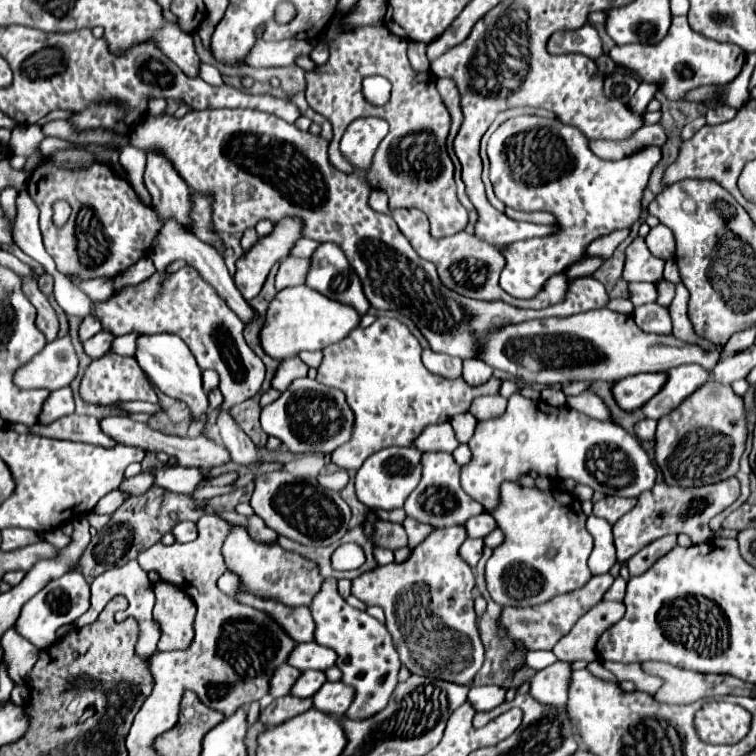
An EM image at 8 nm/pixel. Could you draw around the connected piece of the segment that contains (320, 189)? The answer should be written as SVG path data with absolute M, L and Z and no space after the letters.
M205 109L205 111L189 111L189 113L187 113L185 117L181 117L181 119L177 119L177 117L173 117L173 115L167 115L167 113L157 115L157 117L153 117L153 115L145 115L145 119L133 129L133 133L129 135L129 139L131 139L131 145L135 145L137 149L149 149L149 147L151 147L151 149L161 151L161 153L173 163L173 167L177 169L177 173L187 181L187 185L189 185L193 191L199 191L199 193L211 193L211 195L213 195L213 199L215 199L215 203L213 203L213 225L215 225L215 229L217 229L219 233L223 233L223 231L225 231L225 233L243 233L245 229L255 227L257 221L261 221L261 219L271 219L273 223L277 223L277 221L281 221L283 217L289 217L289 215L297 215L297 217L301 217L301 219L305 221L305 231L303 231L305 237L311 237L311 239L315 239L315 241L319 241L319 243L333 241L333 243L337 243L337 245L345 251L349 263L353 265L353 269L357 271L357 275L359 275L359 279L361 279L361 283L363 283L363 293L365 293L365 297L369 299L369 303L371 303L375 309L393 309L393 311L401 311L405 317L413 319L413 323L415 323L415 325L419 327L419 331L425 335L425 339L429 341L429 345L431 345L433 351L447 353L447 355L455 355L455 357L461 357L461 359L469 359L469 357L475 357L475 339L477 339L477 337L483 337L483 335L485 335L487 331L491 331L491 329L505 327L505 325L509 325L509 323L523 323L523 321L539 319L539 317L551 317L551 315L565 317L565 315L575 315L575 313L583 313L583 311L591 311L591 309L601 309L601 307L605 307L607 301L609 301L609 295L607 295L605 287L603 287L599 281L595 281L593 277L581 277L581 279L571 281L571 283L569 283L569 291L567 291L565 301L559 303L559 305L545 307L545 309L541 309L541 311L533 311L533 309L517 309L517 307L511 307L511 305L507 305L507 303L503 303L503 301L477 301L477 299L467 299L467 297L463 297L463 295L457 295L455 291L443 287L443 283L441 283L439 277L437 277L437 271L435 271L435 265L433 265L433 263L429 263L429 261L417 257L417 253L411 249L411 243L409 243L409 241L403 237L403 233L397 229L393 217L391 217L391 215L375 213L375 211L367 205L367 197L369 197L371 189L369 189L369 185L367 185L367 181L365 181L365 177L363 177L365 173L359 173L359 171L357 171L357 173L345 175L345 173L337 171L337 169L329 163L329 157L327 157L327 145L329 145L329 143L327 143L323 137L315 137L315 135L311 135L311 133L299 131L295 125L285 123L285 121L279 119L279 117L271 117L269 113L253 111L253 109Z

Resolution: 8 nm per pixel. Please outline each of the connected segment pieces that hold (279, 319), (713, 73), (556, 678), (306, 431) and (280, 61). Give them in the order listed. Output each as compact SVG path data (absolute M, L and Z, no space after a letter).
M307 285L289 287L279 291L267 309L265 325L261 329L261 345L267 355L281 361L295 357L299 351L321 351L327 345L341 341L359 325L359 321L361 315L351 305L327 299Z
M673 17L667 37L657 45L617 45L611 49L611 59L639 73L645 81L659 85L661 93L669 99L683 99L689 89L699 85L719 85L735 79L745 63L745 53L737 45L717 43L695 33L687 17Z
M557 661L541 671L535 673L531 679L531 695L545 705L557 705L563 707L567 703L567 691L569 691L569 673L571 663Z
M297 379L279 399L261 411L261 427L267 435L281 439L291 453L331 453L351 439L353 411L339 389L317 383L315 379Z
M285 39L275 43L257 41L253 53L249 53L249 61L245 65L251 67L285 67L295 61L299 55L309 55L313 49L311 41L305 39Z

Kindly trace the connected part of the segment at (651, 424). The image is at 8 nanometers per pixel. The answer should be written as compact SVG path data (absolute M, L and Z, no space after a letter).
M643 419L643 421L639 421L639 423L635 425L637 437L643 439L643 441L653 441L653 439L655 439L655 425L657 425L657 421L653 421L653 419Z

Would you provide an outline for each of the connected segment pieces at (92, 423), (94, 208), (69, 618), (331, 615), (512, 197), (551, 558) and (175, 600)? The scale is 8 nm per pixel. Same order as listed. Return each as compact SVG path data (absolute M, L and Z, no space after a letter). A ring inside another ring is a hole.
M75 413L61 417L59 421L45 425L45 427L37 423L29 431L35 435L41 435L41 437L81 441L81 443L91 443L91 445L99 445L99 447L115 447L117 445L111 437L107 437L101 431L99 421L95 417L81 417Z
M17 125L13 129L9 151L15 155L37 155L39 165L29 179L29 195L39 207L39 225L47 253L53 257L57 271L65 277L79 277L83 281L107 277L113 279L131 267L139 257L149 253L153 237L161 231L163 223L151 207L143 205L131 185L117 177L107 165L95 163L85 171L67 171L49 165L49 161L37 151L45 139L37 125ZM55 201L67 201L73 211L65 227L55 227L51 221L51 205Z
M67 573L51 581L29 603L23 605L21 615L17 619L17 631L23 637L27 637L33 645L45 649L55 641L55 629L59 629L61 625L75 623L87 609L89 609L89 583L81 573Z
M327 577L323 581L321 591L313 599L311 611L317 623L315 641L337 651L337 667L343 671L341 681L353 685L355 689L355 699L347 709L345 717L351 721L363 721L365 717L373 717L373 713L379 713L389 703L389 697L397 685L397 673L401 669L401 661L389 631L383 623L367 615L365 611L349 607L347 601L337 593L337 579L333 577Z
M521 115L505 121L491 135L487 143L487 155L491 161L491 183L495 187L497 199L517 211L547 211L555 217L555 225L559 229L551 237L517 241L503 251L507 265L501 273L499 285L503 291L517 299L535 297L551 275L563 273L573 263L581 261L591 241L617 229L629 229L641 215L641 197L647 187L649 175L663 157L661 147L651 145L621 161L603 161L589 149L589 141L579 129L565 125L559 119L543 119L535 115Z
M503 483L501 487L501 505L491 513L505 533L505 541L497 547L485 566L485 580L487 591L495 603L501 607L533 607L541 605L555 595L571 593L581 589L589 579L591 571L587 567L587 559L593 549L593 537L585 529L585 513L581 511L581 503L575 495L567 491L539 491L527 489L515 483Z
M157 581L155 585L155 607L153 621L163 629L163 637L157 643L157 651L173 651L187 649L193 641L193 619L195 619L195 603L181 593L181 589Z

